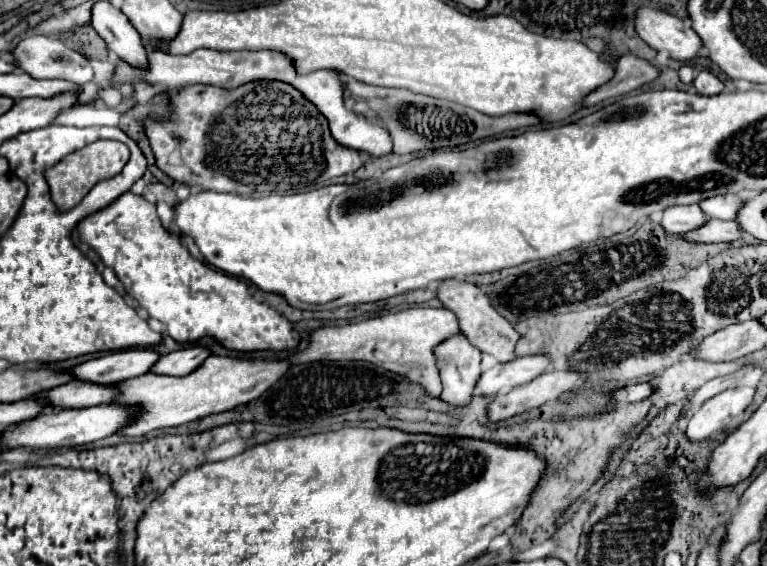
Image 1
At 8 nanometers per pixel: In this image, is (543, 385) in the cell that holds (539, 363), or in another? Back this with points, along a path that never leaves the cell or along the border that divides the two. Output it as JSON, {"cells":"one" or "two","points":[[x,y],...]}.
{"cells":"two","points":[[493,397],[496,397],[498,394],[506,395],[516,386],[528,384],[528,382],[535,380],[544,372],[549,372],[553,369]]}

